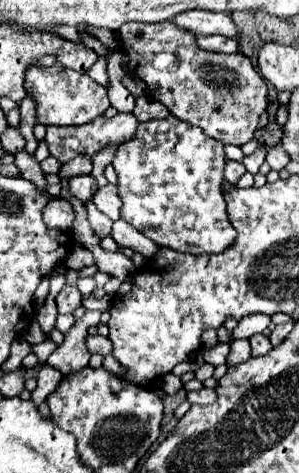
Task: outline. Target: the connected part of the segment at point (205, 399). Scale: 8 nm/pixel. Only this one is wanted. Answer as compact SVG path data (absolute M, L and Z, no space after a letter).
M200 389L200 391L192 391L188 393L188 401L196 403L196 405L212 405L216 401L216 391L214 389Z

